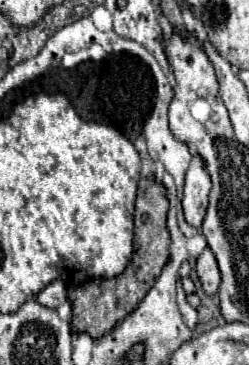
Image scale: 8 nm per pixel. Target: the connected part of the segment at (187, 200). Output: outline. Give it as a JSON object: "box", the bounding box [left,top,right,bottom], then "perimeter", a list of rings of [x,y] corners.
{"box":[182,156,210,228],"perimeter":[[[196,156],[186,172],[184,196],[182,196],[184,218],[194,228],[202,226],[208,206],[208,192],[210,192],[210,176],[206,174],[206,170],[202,170],[202,160]]]}

